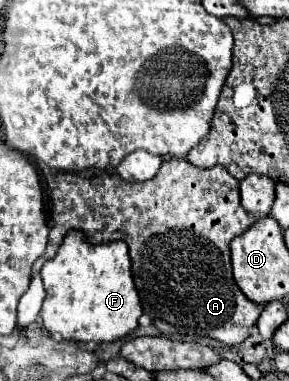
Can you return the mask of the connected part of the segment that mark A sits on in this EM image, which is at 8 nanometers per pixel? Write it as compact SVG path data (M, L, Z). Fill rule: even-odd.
M167 157L159 173L149 181L125 181L115 171L103 171L95 177L79 177L75 173L57 173L51 191L53 213L49 227L49 243L45 253L33 263L33 271L41 271L43 263L53 259L69 229L85 233L87 241L99 245L107 241L125 241L131 257L131 273L141 297L143 313L147 313L163 335L187 333L211 337L225 345L239 345L249 337L249 329L257 323L263 307L249 301L235 285L231 275L229 243L247 231L257 217L241 207L239 181L225 167L201 169L179 157Z

